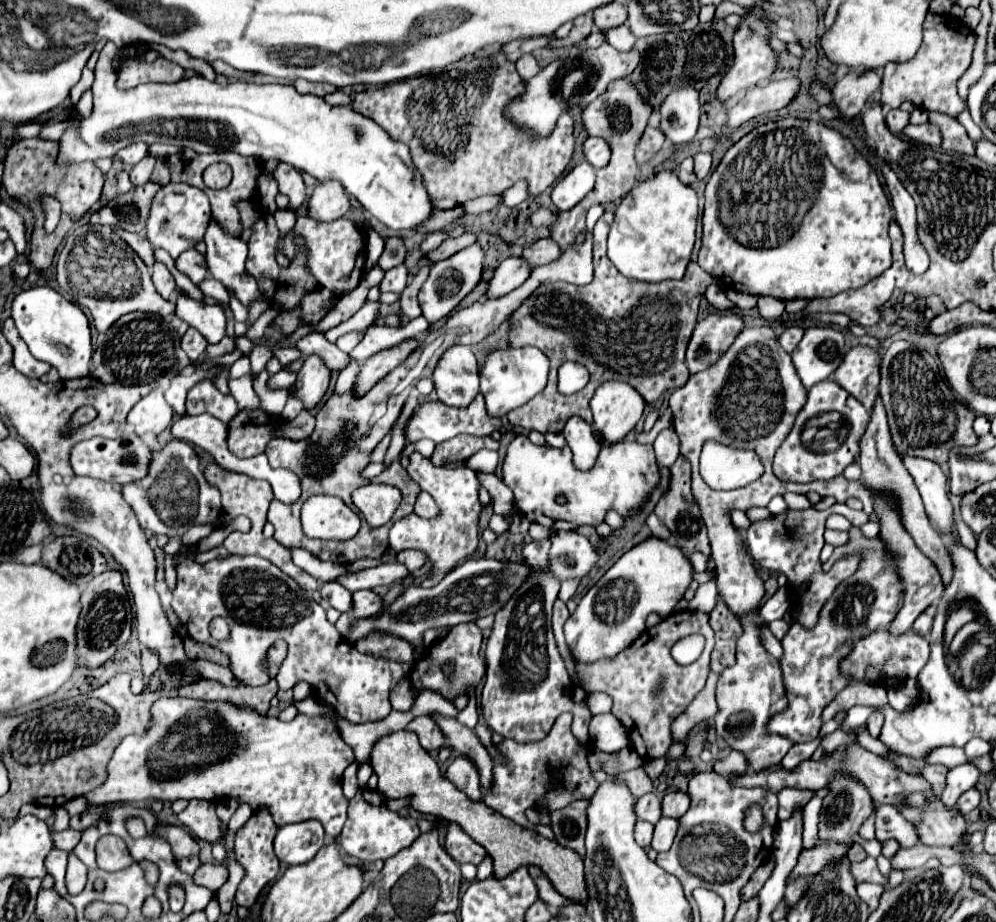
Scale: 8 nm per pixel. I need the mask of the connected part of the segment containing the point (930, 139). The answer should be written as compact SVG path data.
M926 122L926 124L920 124L920 126L912 126L908 124L906 130L902 132L904 136L908 136L910 140L914 142L920 142L920 144L930 144L930 146L940 146L940 130L938 126Z

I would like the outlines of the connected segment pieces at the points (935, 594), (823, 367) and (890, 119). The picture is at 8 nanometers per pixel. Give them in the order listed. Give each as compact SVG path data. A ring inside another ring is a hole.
M874 496L874 508L880 516L880 522L882 522L882 538L884 542L888 542L888 546L892 548L890 552L896 554L896 562L898 562L898 570L900 570L900 576L904 580L904 586L906 586L906 594L904 594L904 606L902 610L896 614L896 618L892 620L890 624L890 630L896 632L896 634L902 634L902 630L906 632L908 628L912 628L914 620L920 616L920 612L924 612L924 608L928 608L930 604L934 604L942 592L944 592L944 584L942 584L942 578L940 578L940 572L936 570L936 566L932 564L930 558L926 558L916 546L914 542L910 540L910 536L906 536L902 524L900 524L900 516L898 516L898 510L894 508L894 504L888 500L888 498L882 498L882 496Z
M828 326L806 328L802 342L792 352L796 372L806 390L832 376L846 354L844 336Z
M890 110L886 114L886 124L888 124L888 130L892 130L892 134L900 134L904 130L904 126L908 124L908 112L902 112L902 110Z

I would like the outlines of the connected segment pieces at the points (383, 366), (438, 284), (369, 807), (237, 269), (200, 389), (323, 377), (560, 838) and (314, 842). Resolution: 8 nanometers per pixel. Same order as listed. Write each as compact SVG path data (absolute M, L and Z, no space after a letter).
M410 340L410 342L402 342L398 346L392 346L392 348L386 348L386 350L380 350L376 352L374 356L370 356L364 366L360 368L358 372L358 378L352 386L352 392L356 396L360 394L366 394L378 380L382 380L390 370L394 370L398 364L404 362L404 358L408 358L408 354L418 346L416 340Z
M472 244L472 246L464 248L464 250L460 250L458 254L442 260L442 262L432 264L430 276L428 276L428 280L424 282L424 286L422 286L420 294L418 294L422 316L430 324L434 324L440 318L448 316L458 306L458 302L480 282L482 264L484 264L484 252L482 252L482 248L478 244Z
M366 788L358 790L358 794L350 800L348 820L340 834L340 846L344 852L348 852L350 856L358 856L364 862L376 862L412 846L412 842L420 836L418 822L414 818L400 818L396 812L390 812L384 802L386 800L378 792Z
M210 216L210 222L208 222L208 230L204 234L204 242L208 246L208 270L210 270L210 276L214 276L216 280L220 280L226 290L236 296L246 308L250 308L252 302L258 302L262 300L262 294L256 286L256 280L246 272L244 268L244 262L246 262L246 254L248 254L248 246L246 242L240 238L240 234L228 234L220 228L220 224Z
M198 382L188 392L186 414L196 416L196 414L204 414L204 412L208 412L208 414L216 416L218 420L222 420L224 424L228 424L232 420L232 416L236 416L238 406L236 406L236 400L232 398L232 394L222 394L214 386L214 382Z
M320 356L304 358L304 366L298 372L292 394L304 402L304 410L312 412L322 404L322 398L330 384L330 370Z
M576 800L572 806L564 806L564 810L552 810L550 828L554 832L554 840L560 846L572 848L580 856L584 856L584 834L586 834L586 800Z
M308 820L300 824L282 826L276 834L274 850L280 862L294 866L312 860L324 844L326 844L324 828L318 828L316 820Z

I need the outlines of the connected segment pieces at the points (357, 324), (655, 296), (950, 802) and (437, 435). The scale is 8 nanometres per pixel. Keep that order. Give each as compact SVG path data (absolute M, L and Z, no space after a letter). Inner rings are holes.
M366 300L366 304L364 304L364 306L362 306L362 308L360 308L360 310L358 310L358 312L356 312L351 318L342 322L340 326L336 326L336 328L326 330L326 332L324 332L326 340L328 340L328 342L334 342L336 338L340 338L340 336L346 334L346 332L366 330L368 326L374 324L374 316L376 316L378 308L380 308L378 302L370 302L370 300Z
M606 208L602 218L596 222L594 280L590 284L544 284L534 290L510 316L508 346L536 346L550 358L548 384L542 394L508 414L514 426L546 434L562 432L564 424L572 416L586 418L586 422L592 424L588 402L604 380L624 380L634 384L646 402L654 402L668 388L680 388L688 382L690 374L684 362L684 352L696 326L698 302L710 284L720 283L724 291L727 286L706 274L696 262L690 262L682 280L648 284L624 278L606 256L606 236L612 218L614 210ZM566 360L582 362L590 372L586 388L572 396L562 396L556 390L556 372Z
M962 764L962 766L952 768L952 770L948 772L948 784L946 784L946 790L944 790L944 794L942 794L944 806L946 806L948 810L959 813L957 807L958 796L960 796L964 790L976 786L978 778L980 778L980 772L978 772L978 768L972 766L972 764Z
M478 394L476 400L468 406L468 408L450 408L442 402L428 402L424 406L420 406L420 416L414 416L408 422L406 428L406 438L408 442L416 442L420 438L430 438L434 442L444 442L448 438L454 438L456 434L476 434L476 436L488 436L494 430L500 430L500 418L492 418L486 412L486 404L484 404L484 396ZM492 420L494 420L494 428L492 428Z

